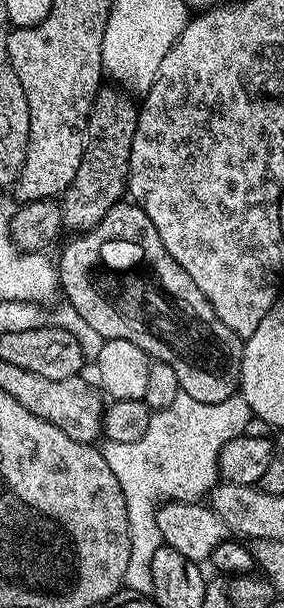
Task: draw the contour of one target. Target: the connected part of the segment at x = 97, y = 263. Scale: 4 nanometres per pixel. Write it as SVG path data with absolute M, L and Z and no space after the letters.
M122 200L93 229L78 232L61 249L61 258L56 258L55 268L60 292L64 300L83 319L83 323L106 339L127 339L135 343L150 358L167 363L179 378L182 393L199 399L199 403L223 403L234 396L241 383L242 338L227 327L215 315L211 303L195 287L191 275L171 259L155 231L155 223L132 200Z

